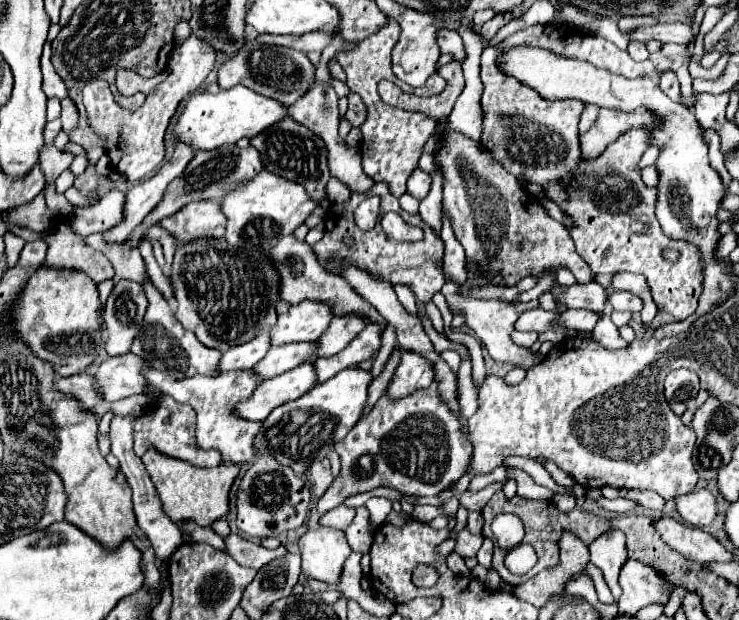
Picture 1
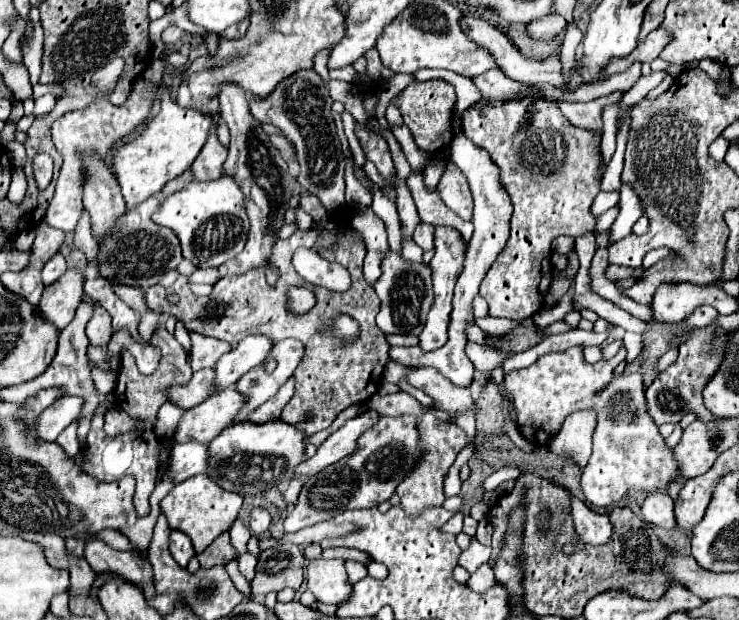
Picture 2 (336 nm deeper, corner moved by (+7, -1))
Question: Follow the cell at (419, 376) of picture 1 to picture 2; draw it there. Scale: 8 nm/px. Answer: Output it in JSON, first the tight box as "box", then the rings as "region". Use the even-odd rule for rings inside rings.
{"box":[295,409,381,479],"region":[[[367,409],[353,419],[347,419],[347,423],[339,431],[335,431],[323,445],[319,445],[317,453],[311,459],[305,459],[295,469],[295,477],[307,479],[307,477],[319,473],[321,469],[325,469],[327,465],[337,463],[339,459],[351,455],[357,447],[359,435],[365,433],[369,427],[373,427],[379,419],[381,419],[381,415],[373,409]]]}

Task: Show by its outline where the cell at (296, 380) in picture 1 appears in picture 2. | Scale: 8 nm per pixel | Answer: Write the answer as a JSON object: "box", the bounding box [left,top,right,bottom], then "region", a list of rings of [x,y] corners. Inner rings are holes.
{"box":[175,387,245,443],"region":[[[227,387],[225,391],[211,395],[197,407],[185,411],[175,431],[177,443],[211,443],[225,427],[229,427],[229,423],[233,423],[237,411],[241,411],[243,405],[245,399],[237,395],[235,387]]]}

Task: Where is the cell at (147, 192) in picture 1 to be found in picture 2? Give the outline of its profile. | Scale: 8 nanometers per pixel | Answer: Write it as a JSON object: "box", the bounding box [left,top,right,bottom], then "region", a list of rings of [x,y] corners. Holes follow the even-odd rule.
{"box":[39,269,85,329],"region":[[[67,269],[61,279],[47,285],[39,303],[45,321],[57,325],[57,329],[65,329],[85,295],[83,285],[85,277],[79,269]]]}

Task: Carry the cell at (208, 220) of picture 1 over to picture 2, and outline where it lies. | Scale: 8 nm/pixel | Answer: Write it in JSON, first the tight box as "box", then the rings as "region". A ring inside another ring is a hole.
{"box":[99,197,183,287],"region":[[[149,197],[133,211],[127,211],[111,231],[111,235],[105,239],[103,247],[99,249],[99,273],[107,279],[117,279],[125,285],[137,285],[137,287],[151,287],[163,279],[165,273],[171,269],[177,269],[177,265],[183,261],[181,255],[181,241],[173,231],[167,227],[161,227],[153,223],[151,215],[157,211],[159,199]]]}

